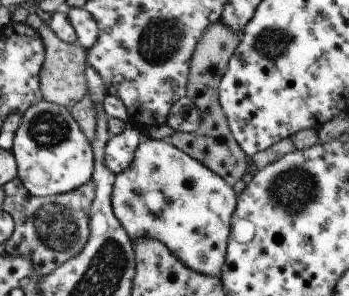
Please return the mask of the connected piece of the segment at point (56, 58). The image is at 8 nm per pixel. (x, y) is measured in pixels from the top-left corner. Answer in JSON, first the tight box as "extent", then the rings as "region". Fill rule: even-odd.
{"extent":[38,25,88,109],"region":[[[42,25],[38,32],[42,37],[45,48],[45,59],[39,74],[43,100],[71,109],[88,94],[87,78],[85,77],[85,70],[88,66],[87,50],[84,50],[79,44],[60,40],[48,25]]]}

